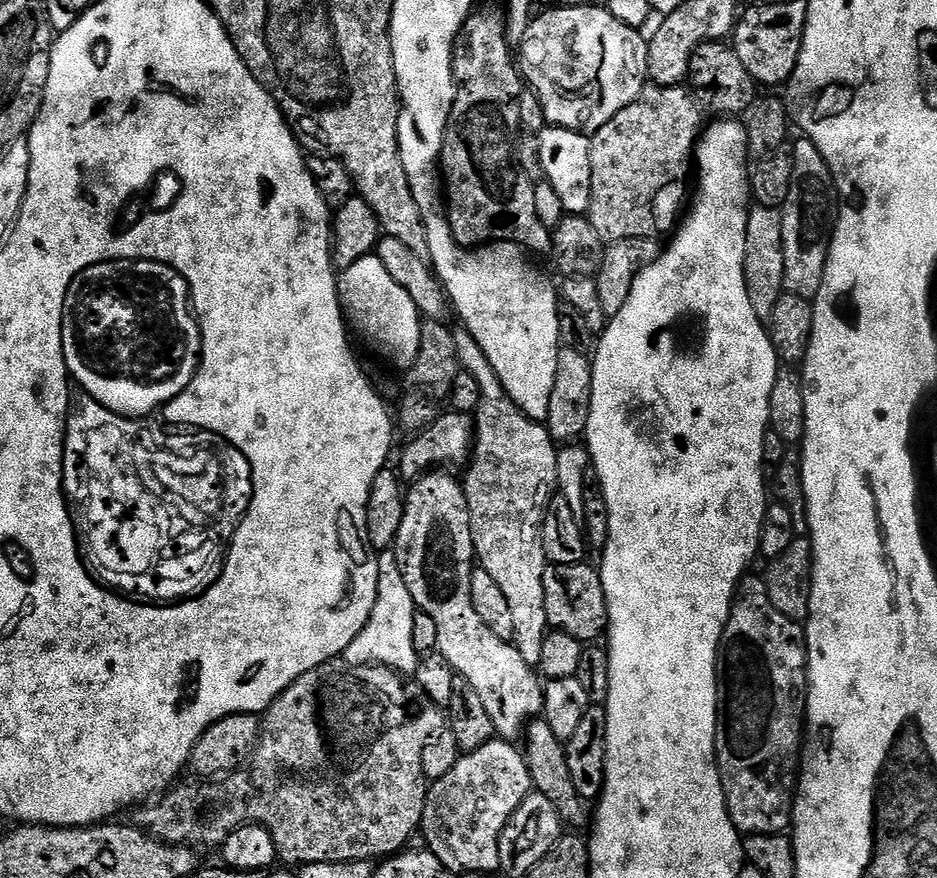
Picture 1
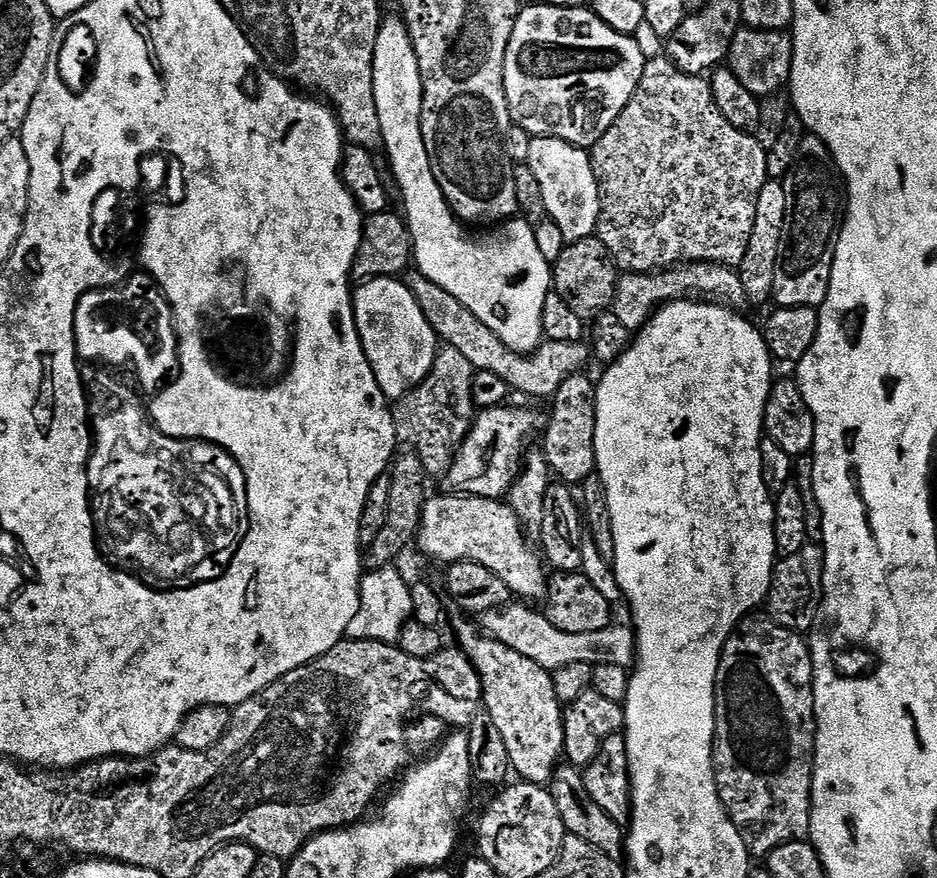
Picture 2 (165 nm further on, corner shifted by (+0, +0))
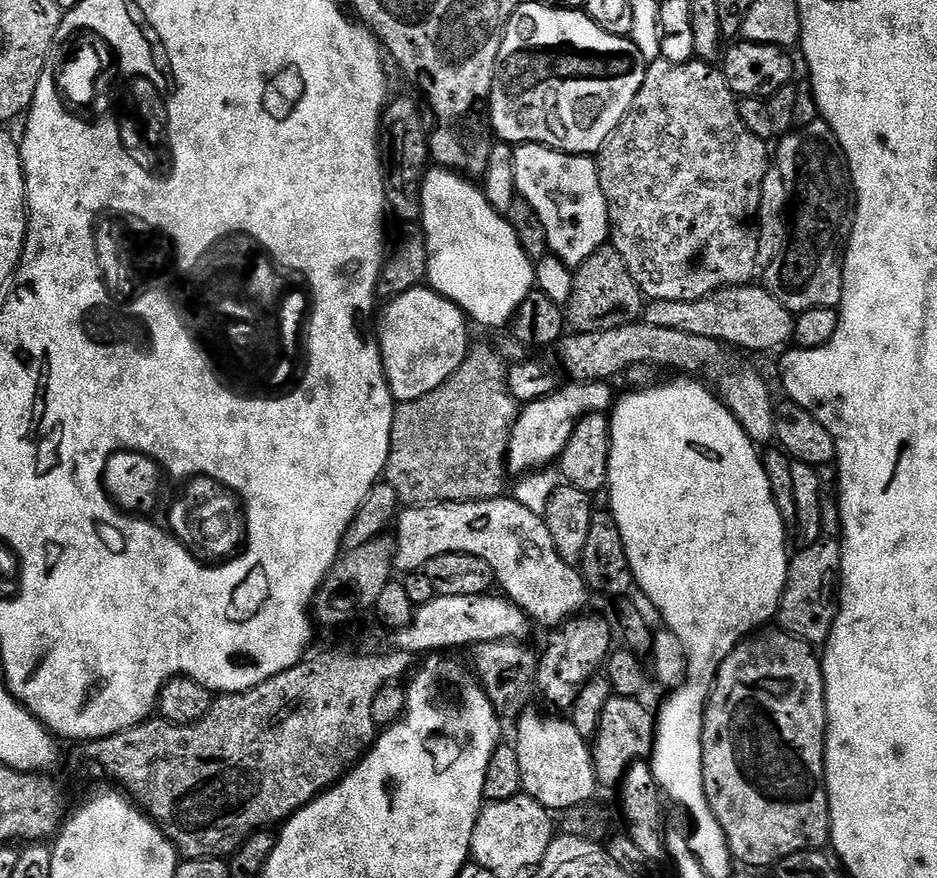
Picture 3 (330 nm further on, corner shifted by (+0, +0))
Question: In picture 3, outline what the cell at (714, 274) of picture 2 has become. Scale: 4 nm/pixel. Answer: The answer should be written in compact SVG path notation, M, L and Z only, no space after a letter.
M741 286L721 288L719 292L712 292L706 298L694 302L653 300L645 307L642 320L645 324L662 326L665 330L682 330L686 334L718 340L733 349L768 352L771 348L783 349L783 344L792 340L794 316L786 306L782 306L782 302L778 302L778 298L768 293L767 288Z

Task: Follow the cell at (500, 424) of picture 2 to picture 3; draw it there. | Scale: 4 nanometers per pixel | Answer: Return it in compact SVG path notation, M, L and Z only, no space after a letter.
M578 380L561 383L546 398L523 405L508 430L508 459L506 468L513 477L519 478L533 470L543 470L555 465L560 459L570 434L592 412L607 413L613 407L612 384L603 380Z

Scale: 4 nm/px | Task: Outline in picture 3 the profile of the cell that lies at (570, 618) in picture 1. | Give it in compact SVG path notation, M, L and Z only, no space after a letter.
M581 614L573 616L565 624L551 633L548 645L538 656L536 665L535 691L546 703L549 709L571 709L574 698L578 698L578 690L581 684L585 684L592 676L597 675L603 669L604 662L614 650L614 628L611 623L607 624L600 616L588 616Z

